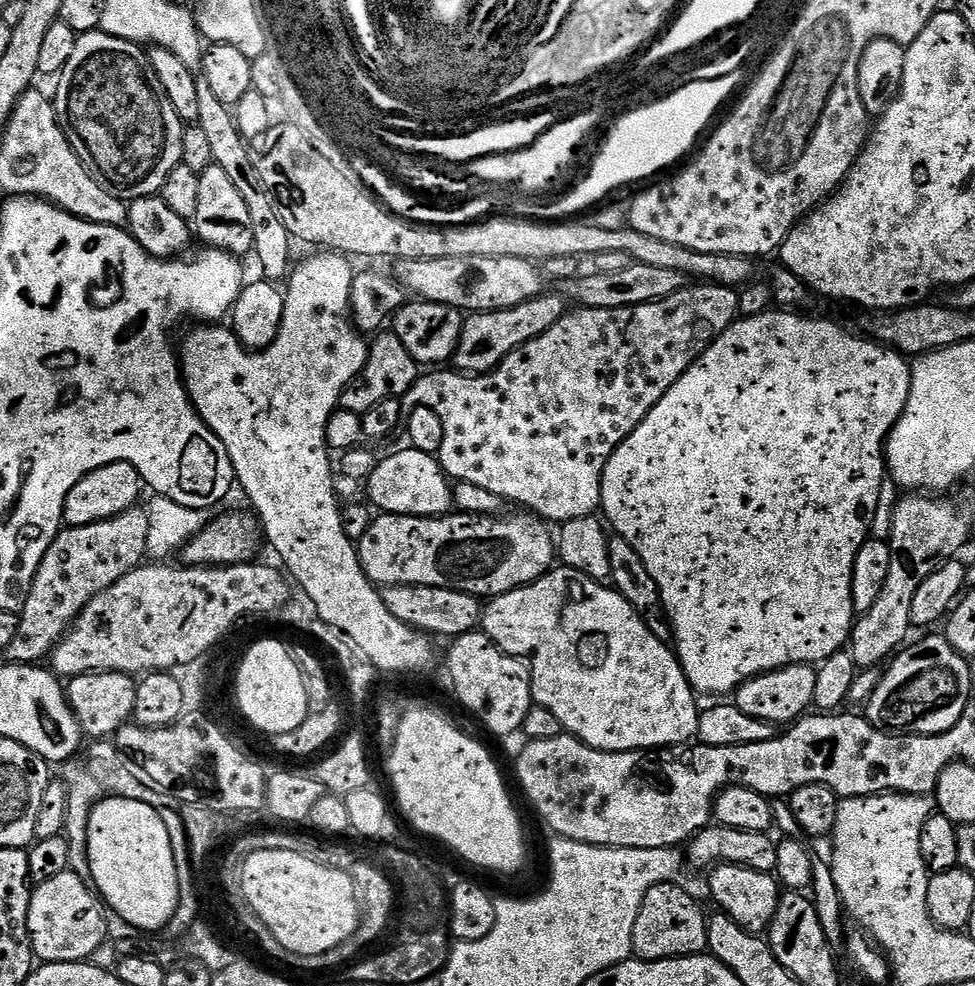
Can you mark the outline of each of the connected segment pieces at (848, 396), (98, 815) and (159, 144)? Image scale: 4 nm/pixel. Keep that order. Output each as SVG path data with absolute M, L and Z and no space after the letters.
M769 310L760 316L745 316L737 319L735 324L731 324L720 337L709 346L708 349L698 357L688 372L666 390L666 394L646 414L646 418L625 440L616 447L610 462L604 471L602 478L602 494L600 495L600 508L610 525L611 531L617 536L621 536L642 558L646 570L650 570L650 578L658 586L658 594L662 598L664 612L668 616L668 621L672 623L672 640L674 641L674 651L679 660L686 678L690 682L693 692L704 696L716 696L712 698L724 698L727 694L735 693L741 684L745 684L750 678L761 676L767 672L773 672L779 668L785 668L791 664L811 664L819 666L824 663L826 658L830 658L834 653L841 651L849 643L852 635L852 625L854 623L854 613L852 610L852 571L854 570L854 558L858 550L863 546L865 540L869 539L870 532L868 527L872 524L872 515L876 512L876 507L880 504L880 491L886 484L886 461L884 449L889 432L902 418L902 410L906 410L906 402L910 398L910 382L912 381L912 365L900 353L892 348L887 348L885 344L879 343L863 335L855 336L852 332L847 332L844 328L839 328L832 320L815 320L812 316L800 316L796 310Z
M117 796L101 801L89 814L86 868L92 871L91 883L129 929L159 933L170 922L180 898L167 819L146 802Z
M103 30L81 32L76 37L74 54L70 54L70 62L66 62L66 66L61 70L55 84L56 96L54 95L54 103L56 106L56 121L60 123L60 129L66 134L74 154L78 154L82 166L86 166L90 178L94 178L94 182L98 182L98 186L102 186L102 190L106 190L106 194L110 194L114 198L125 202L157 195L160 187L166 182L170 170L174 170L181 164L182 134L186 125L183 120L178 118L174 106L170 106L170 98L166 98L166 90L162 90L162 82L158 82L158 78L150 66L147 51L139 44L132 44L129 40L111 36L103 32Z

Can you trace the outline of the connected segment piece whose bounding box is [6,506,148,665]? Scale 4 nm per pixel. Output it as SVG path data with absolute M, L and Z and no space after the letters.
M140 506L90 526L61 527L38 566L38 574L34 574L26 606L18 613L18 634L10 642L7 659L14 664L31 665L43 661L40 659L45 659L60 643L61 636L94 597L114 586L118 578L141 567L146 556L147 529L148 514Z

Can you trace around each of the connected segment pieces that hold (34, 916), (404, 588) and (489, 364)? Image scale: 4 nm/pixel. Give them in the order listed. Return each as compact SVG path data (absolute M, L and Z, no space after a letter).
M69 870L35 885L28 906L28 940L32 943L33 957L37 961L49 964L75 964L87 961L94 954L94 950L98 950L98 946L106 942L109 921L104 918L103 911L105 912L105 909L102 907L101 897L79 872Z
M390 584L383 589L382 599L386 610L390 610L390 614L394 614L398 622L408 624L432 638L465 636L468 632L475 632L480 628L481 601L465 592L421 584Z
M545 294L530 302L522 302L522 306L514 306L497 312L478 312L469 315L464 321L464 329L456 347L455 371L465 374L491 372L515 348L521 348L526 342L537 340L542 334L546 334L546 330L550 330L550 326L554 326L554 322L563 318L569 308L569 301L563 295Z

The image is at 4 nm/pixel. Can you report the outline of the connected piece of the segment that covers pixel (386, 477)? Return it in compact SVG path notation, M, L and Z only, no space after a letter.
M411 446L390 453L385 460L383 457L366 481L366 488L367 503L390 516L447 516L454 508L453 485L440 467L439 459Z

